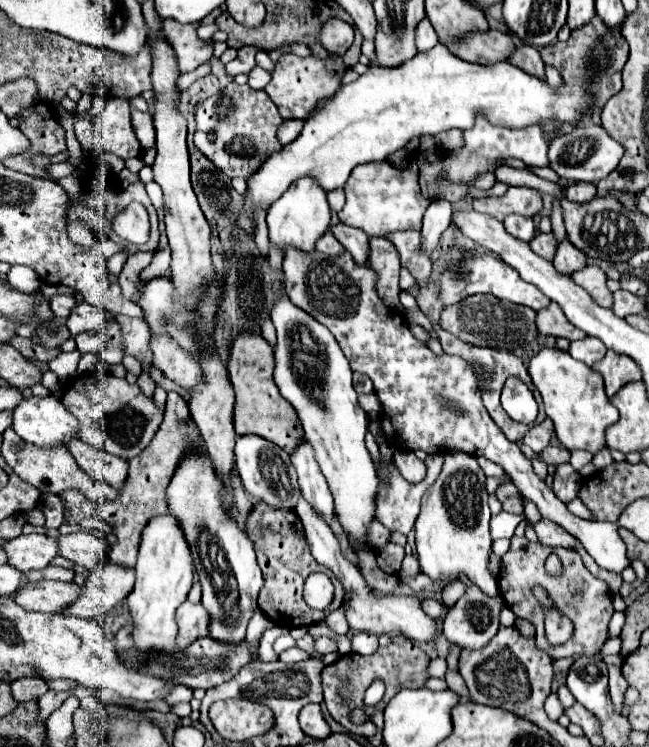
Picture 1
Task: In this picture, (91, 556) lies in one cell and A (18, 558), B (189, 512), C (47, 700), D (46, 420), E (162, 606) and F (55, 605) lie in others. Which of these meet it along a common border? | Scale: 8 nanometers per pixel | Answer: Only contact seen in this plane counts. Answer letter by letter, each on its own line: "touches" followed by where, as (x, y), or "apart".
A: touches (56, 546)
B: apart
C: apart
D: apart
E: apart
F: apart

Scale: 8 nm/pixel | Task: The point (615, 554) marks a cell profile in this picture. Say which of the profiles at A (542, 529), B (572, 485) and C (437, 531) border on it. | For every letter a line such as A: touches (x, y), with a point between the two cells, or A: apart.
A: touches (561, 527)
B: touches (557, 496)
C: touches (460, 452)

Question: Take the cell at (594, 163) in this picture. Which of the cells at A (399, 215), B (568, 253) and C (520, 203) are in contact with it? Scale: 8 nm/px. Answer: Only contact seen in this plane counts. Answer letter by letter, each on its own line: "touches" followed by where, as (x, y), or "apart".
A: touches (546, 154)
B: apart
C: apart

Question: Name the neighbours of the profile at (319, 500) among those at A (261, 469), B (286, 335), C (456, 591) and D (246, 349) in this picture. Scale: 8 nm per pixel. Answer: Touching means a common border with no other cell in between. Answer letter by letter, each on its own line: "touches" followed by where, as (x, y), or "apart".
A: touches (296, 474)
B: touches (321, 470)
C: apart
D: touches (295, 446)

